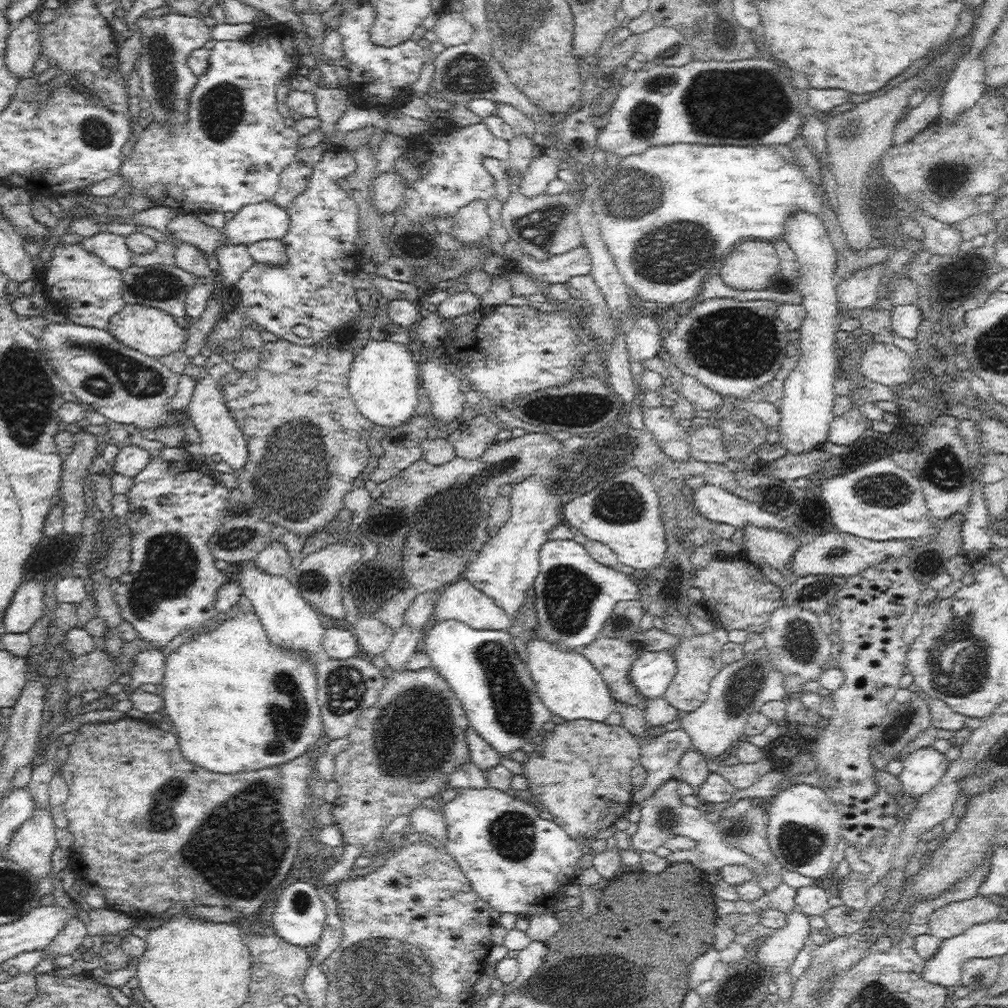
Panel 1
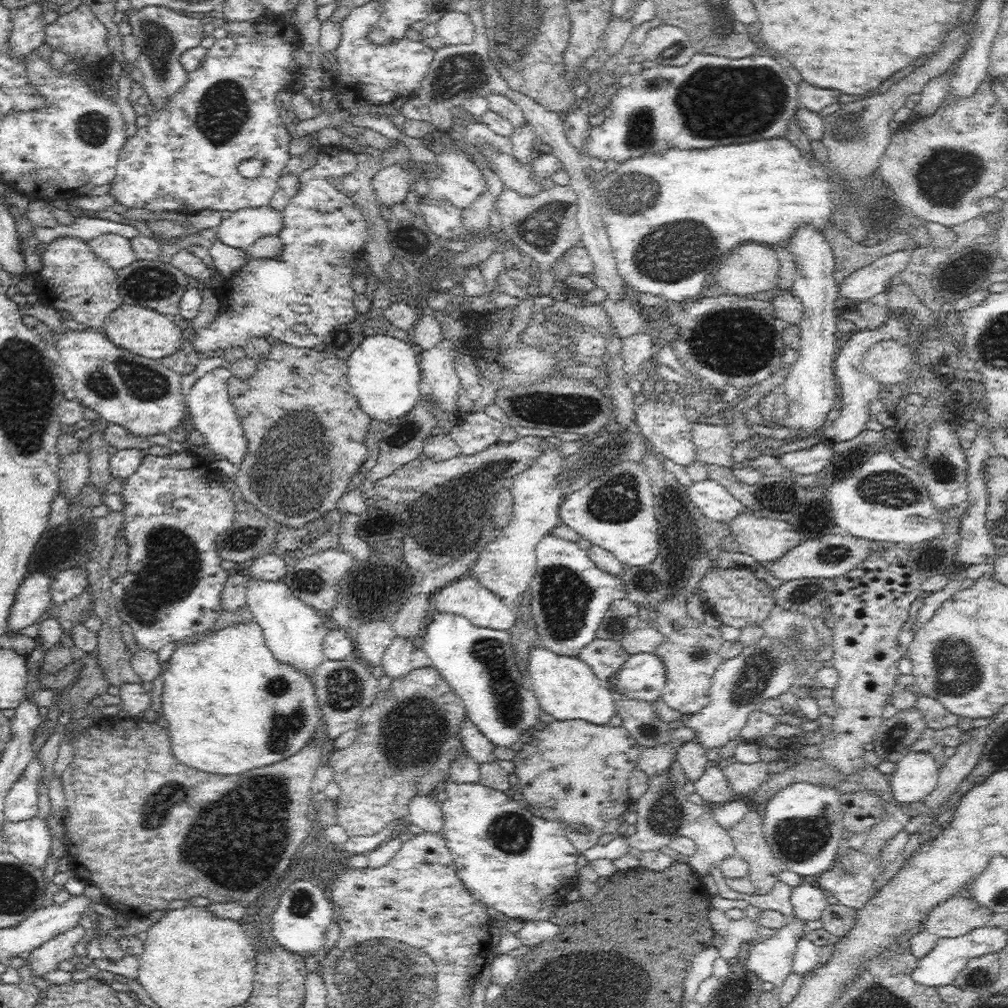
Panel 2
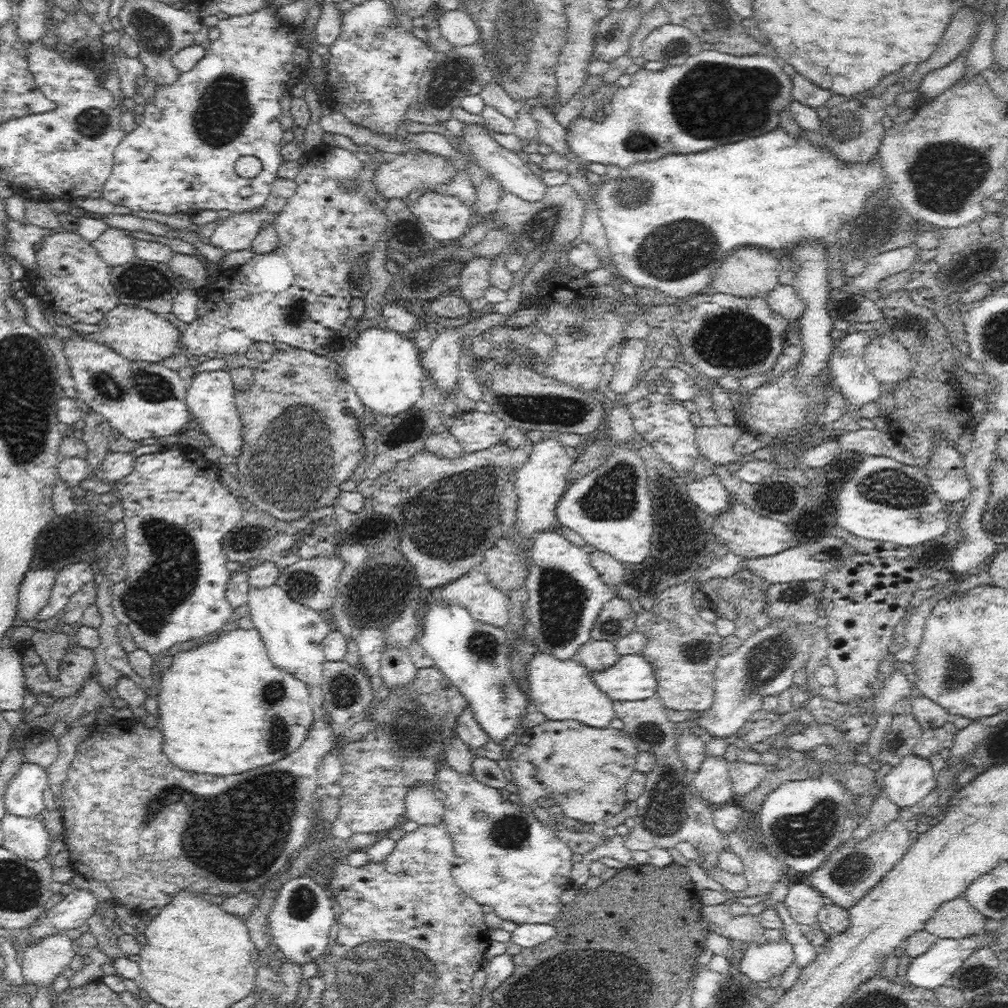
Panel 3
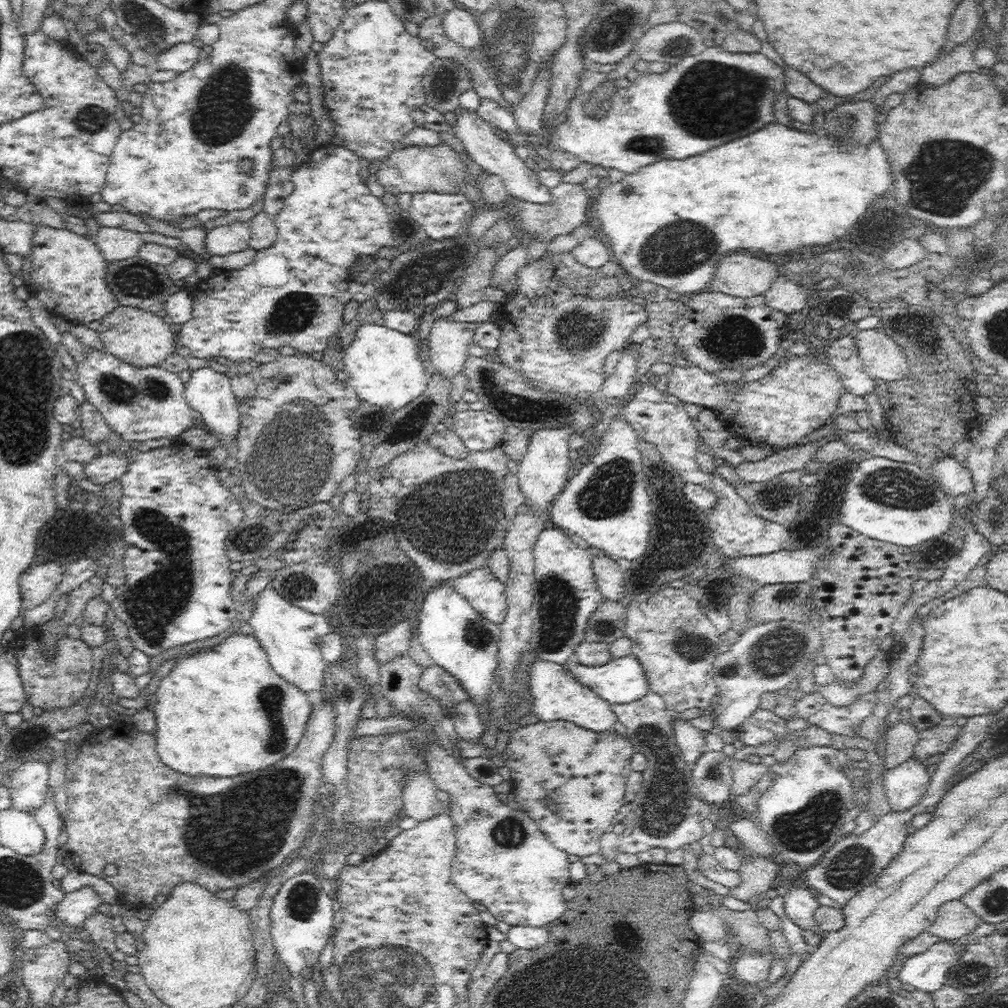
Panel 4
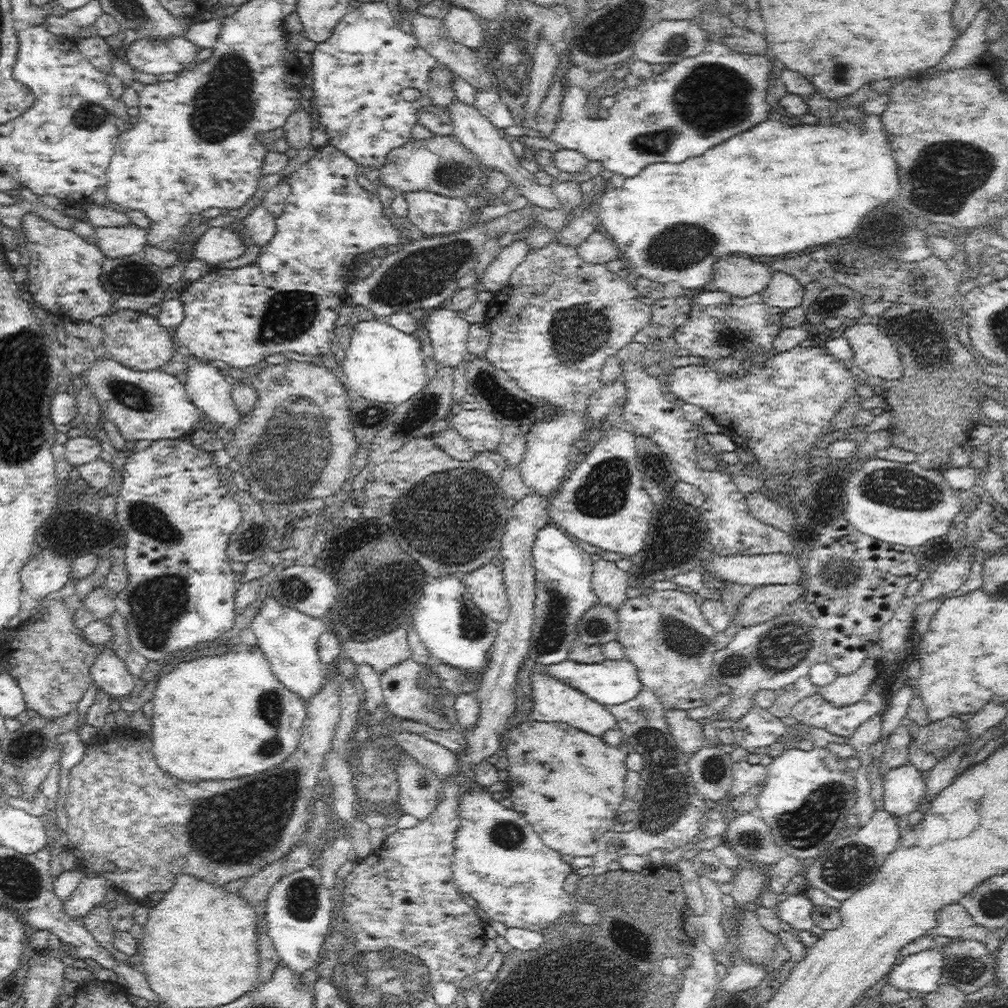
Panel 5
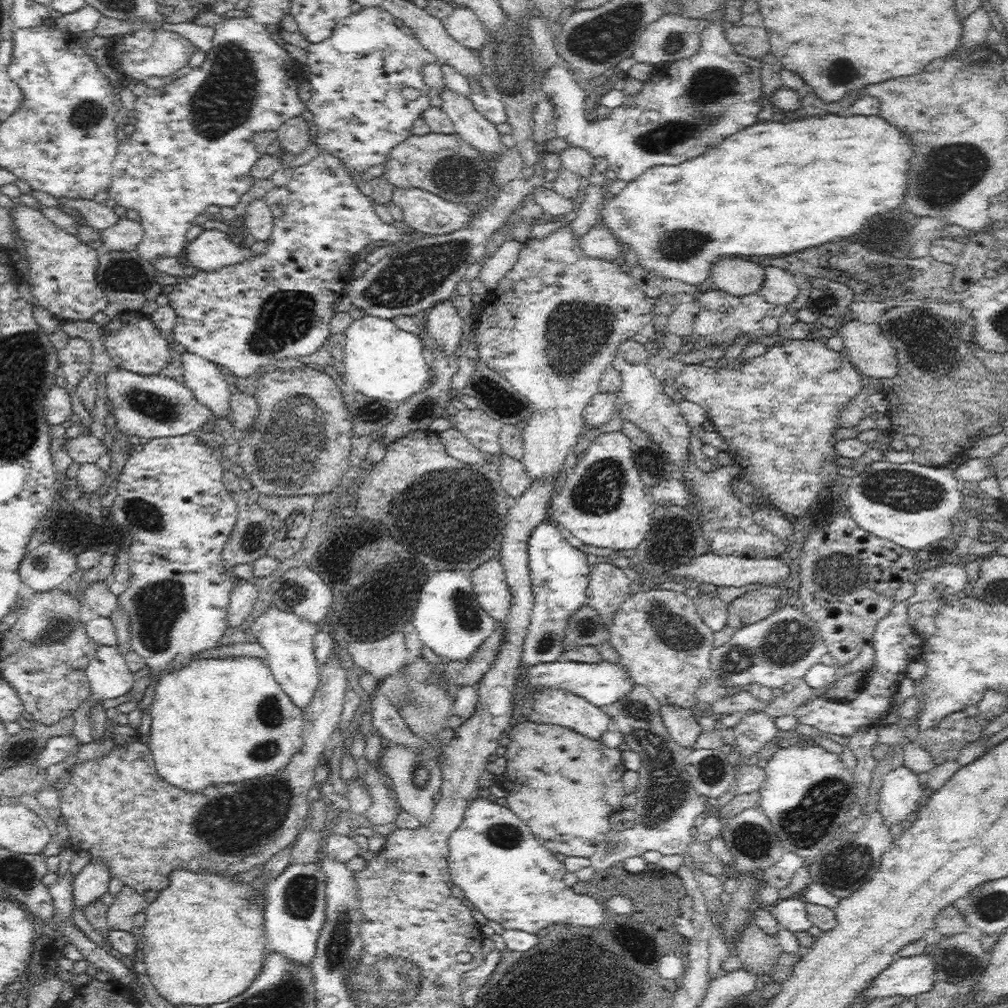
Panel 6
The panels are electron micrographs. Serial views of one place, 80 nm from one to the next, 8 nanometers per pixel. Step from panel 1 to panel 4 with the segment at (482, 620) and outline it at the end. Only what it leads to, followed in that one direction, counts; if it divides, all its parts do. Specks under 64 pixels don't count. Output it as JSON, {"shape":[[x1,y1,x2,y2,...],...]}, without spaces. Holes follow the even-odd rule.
{"shape":[[490,567,471,570,451,581,451,585,486,621,500,625,507,618,505,584,492,574]]}

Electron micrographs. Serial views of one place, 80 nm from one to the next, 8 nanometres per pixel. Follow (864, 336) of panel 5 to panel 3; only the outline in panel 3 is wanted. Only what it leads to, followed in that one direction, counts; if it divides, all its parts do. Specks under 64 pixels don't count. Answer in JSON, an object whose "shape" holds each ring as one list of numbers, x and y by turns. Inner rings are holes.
{"shape":[[874,334,864,352,865,366,879,382,890,385,911,374,912,356,902,343,890,334]]}

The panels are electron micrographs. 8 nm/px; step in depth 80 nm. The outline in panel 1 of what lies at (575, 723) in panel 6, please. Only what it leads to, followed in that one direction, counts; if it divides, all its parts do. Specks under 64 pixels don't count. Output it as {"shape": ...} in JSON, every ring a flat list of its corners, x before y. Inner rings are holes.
{"shape":[[540,637,530,640,527,644,528,661,525,662,528,672,534,683,536,683,536,692,546,708,556,716,564,718,566,721,588,719,591,721,604,721,614,710,615,700,610,694,610,689,606,681,602,679,600,671,592,665,582,653,570,651,570,649,558,649,556,644,541,639]]}

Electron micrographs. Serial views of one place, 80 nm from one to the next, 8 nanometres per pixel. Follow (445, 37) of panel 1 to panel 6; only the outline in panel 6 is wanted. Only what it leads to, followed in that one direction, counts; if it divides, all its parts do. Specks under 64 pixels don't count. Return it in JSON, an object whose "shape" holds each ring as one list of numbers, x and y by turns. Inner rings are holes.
{"shape":[[457,6,445,20,445,30,459,44,478,52,488,41,482,22,466,6]]}

